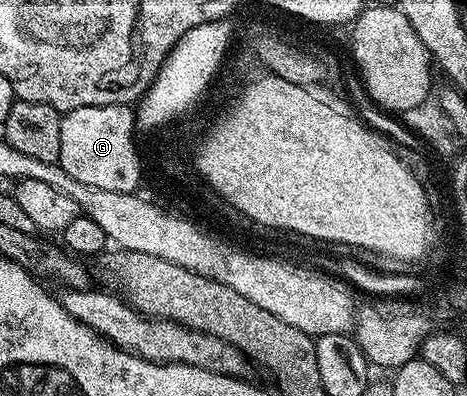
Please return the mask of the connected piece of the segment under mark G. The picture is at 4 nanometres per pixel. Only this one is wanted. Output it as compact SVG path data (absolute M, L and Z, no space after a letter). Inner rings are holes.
M127 104L83 106L61 118L59 163L71 178L99 186L99 190L137 192L141 180L141 156L135 138L134 109Z

